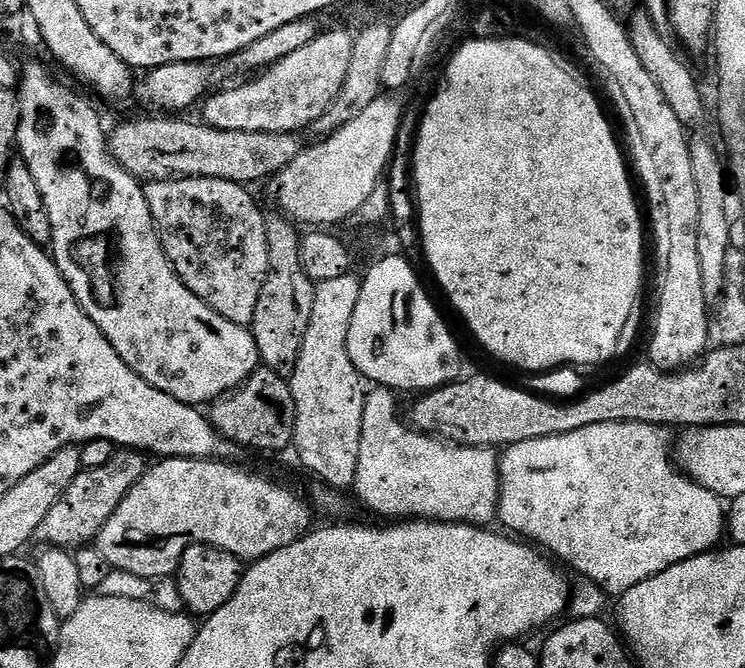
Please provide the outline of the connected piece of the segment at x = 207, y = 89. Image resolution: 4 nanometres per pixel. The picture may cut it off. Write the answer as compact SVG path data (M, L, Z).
M312 18L286 22L286 26L282 26L278 30L270 30L270 34L266 34L266 38L258 38L258 42L250 42L248 48L238 50L232 56L225 57L221 61L170 63L166 66L153 68L144 82L142 96L148 105L166 111L163 113L181 113L178 111L186 110L196 102L198 104L212 91L225 85L228 78L236 80L247 77L249 74L259 73L263 69L272 67L282 58L294 54L294 50L302 50L302 46L314 42L314 38L319 36L322 31L321 25L316 25L316 22Z

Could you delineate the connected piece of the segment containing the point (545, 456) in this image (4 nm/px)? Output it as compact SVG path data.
M602 422L598 426L582 426L582 430L574 430L570 434L558 434L550 438L534 438L530 442L509 444L503 449L500 456L500 501L496 511L499 523L504 523L509 528L505 528L509 533L525 541L535 542L545 553L555 557L561 565L569 564L578 575L585 576L586 579L593 580L597 584L580 584L577 588L575 585L574 595L570 600L570 612L575 619L594 620L603 617L605 615L604 592L609 592L613 598L619 598L634 586L638 586L638 582L646 582L646 578L654 578L654 574L662 574L662 570L670 566L678 566L678 562L686 562L698 554L711 552L721 543L719 540L724 536L723 506L725 505L721 497L715 496L710 490L693 482L677 467L674 463L674 436L672 440L671 435L673 436L673 433L660 424Z

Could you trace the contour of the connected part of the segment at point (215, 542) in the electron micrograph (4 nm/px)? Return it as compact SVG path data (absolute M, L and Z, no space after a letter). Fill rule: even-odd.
M167 458L156 462L153 468L151 465L145 471L143 478L132 487L130 494L126 494L126 498L122 498L122 506L118 506L118 510L114 510L114 514L110 514L110 522L106 522L106 526L102 526L99 536L96 537L94 544L99 548L102 558L106 558L106 562L110 562L110 566L117 573L129 572L130 575L137 576L140 580L159 582L175 573L176 567L180 565L182 554L188 549L189 544L209 544L218 550L226 550L230 554L234 554L242 562L255 562L274 554L274 550L282 550L282 546L290 546L308 535L313 527L314 512L305 497L303 500L294 489L283 488L278 481L271 480L268 476L259 476L256 472L248 473L246 469L235 468L234 465L235 463L223 460L169 460Z

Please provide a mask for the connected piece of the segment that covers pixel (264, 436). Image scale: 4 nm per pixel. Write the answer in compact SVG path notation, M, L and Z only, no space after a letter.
M257 367L235 392L212 401L210 419L216 433L231 444L237 444L241 450L253 448L256 452L280 452L283 448L291 449L296 421L292 385L281 373Z

